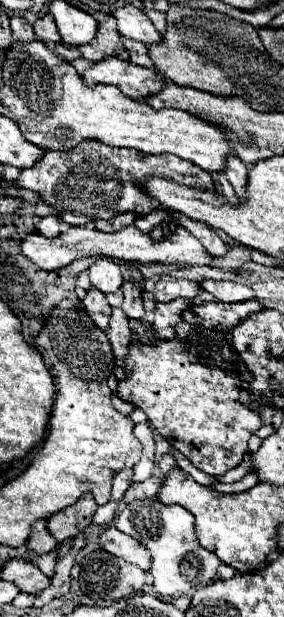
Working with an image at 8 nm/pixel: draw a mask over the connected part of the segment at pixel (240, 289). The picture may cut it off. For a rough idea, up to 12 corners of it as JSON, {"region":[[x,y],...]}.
{"region":[[206,279],[203,290],[223,303],[253,299],[251,287],[239,281]]}

